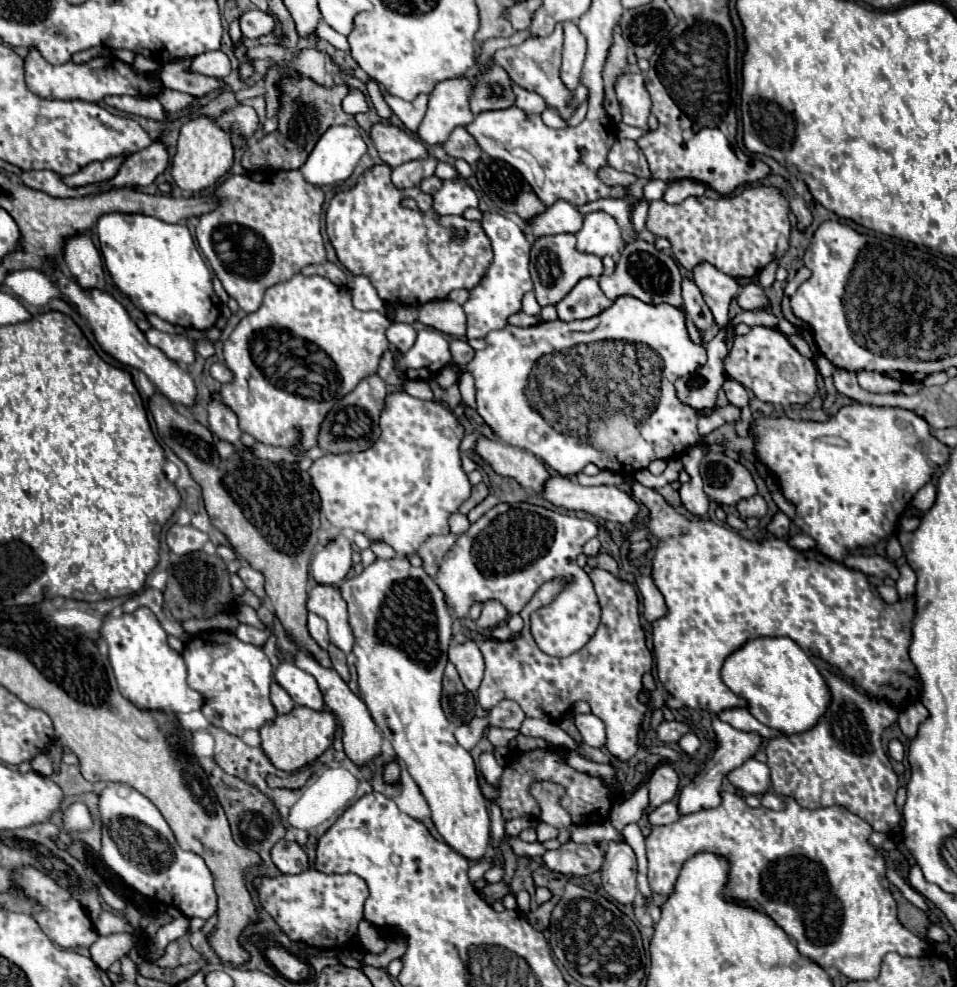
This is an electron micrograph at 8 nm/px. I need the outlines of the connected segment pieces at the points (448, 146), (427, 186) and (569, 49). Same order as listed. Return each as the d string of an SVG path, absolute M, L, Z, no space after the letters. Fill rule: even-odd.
M458 127L454 129L454 133L450 133L448 141L444 141L444 151L454 157L454 159L464 159L468 161L470 165L476 163L482 155L482 149L478 147L478 143L474 141L474 137L464 129L464 127Z
M432 175L432 177L428 177L428 179L424 179L424 181L420 183L420 189L422 189L424 193L436 193L438 189L442 189L442 185L444 185L444 181L442 181L440 177Z
M564 21L564 51L562 51L562 81L568 89L576 89L586 57L586 37L582 37L574 21Z

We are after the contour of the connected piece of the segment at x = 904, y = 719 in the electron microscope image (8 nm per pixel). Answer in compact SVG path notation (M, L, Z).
M912 703L910 707L902 709L900 711L900 717L898 717L898 725L902 729L904 735L908 737L914 737L916 731L918 731L918 725L928 717L928 711L922 703Z

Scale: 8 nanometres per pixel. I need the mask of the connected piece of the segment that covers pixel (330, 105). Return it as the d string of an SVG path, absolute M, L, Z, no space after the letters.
M292 73L292 75L282 75L282 79L278 81L278 91L280 91L280 109L276 113L278 129L274 133L264 135L260 141L248 145L248 149L242 155L242 165L246 171L258 171L266 167L298 169L328 127L356 121L354 115L348 115L340 109L340 101L348 93L348 85L344 83L324 87L310 77Z

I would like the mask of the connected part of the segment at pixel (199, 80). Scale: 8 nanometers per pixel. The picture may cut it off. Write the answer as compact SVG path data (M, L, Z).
M174 59L162 65L162 85L168 89L176 89L182 93L188 93L192 97L204 97L206 93L222 87L220 79L206 77L200 73L190 71L192 59Z

